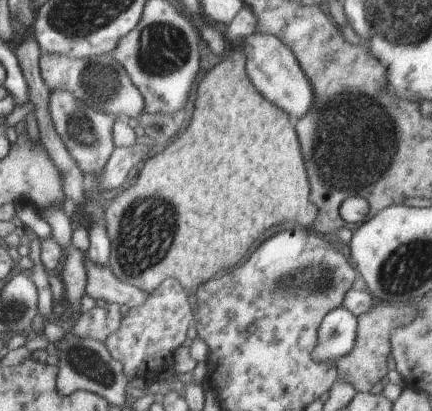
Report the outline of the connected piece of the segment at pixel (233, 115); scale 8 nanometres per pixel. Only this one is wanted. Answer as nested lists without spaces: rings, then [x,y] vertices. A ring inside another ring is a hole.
[[[231,44],[222,58],[221,63],[215,65],[199,83],[195,111],[187,133],[179,135],[171,145],[165,147],[165,151],[145,161],[137,181],[129,189],[120,191],[105,212],[103,225],[111,243],[110,271],[120,281],[151,294],[164,280],[175,277],[193,297],[211,277],[235,268],[239,261],[243,261],[249,245],[265,235],[265,229],[285,222],[299,223],[309,229],[318,217],[318,207],[310,201],[310,182],[303,165],[298,134],[289,115],[266,100],[254,87],[246,69],[246,54],[238,44]],[[197,159],[203,159],[199,161],[199,175],[207,175],[205,181],[199,177],[199,193],[203,189],[205,195],[205,199],[199,203],[203,203],[205,209],[203,215],[199,215],[199,225],[197,217],[193,217],[189,231],[191,199],[197,203]]]

